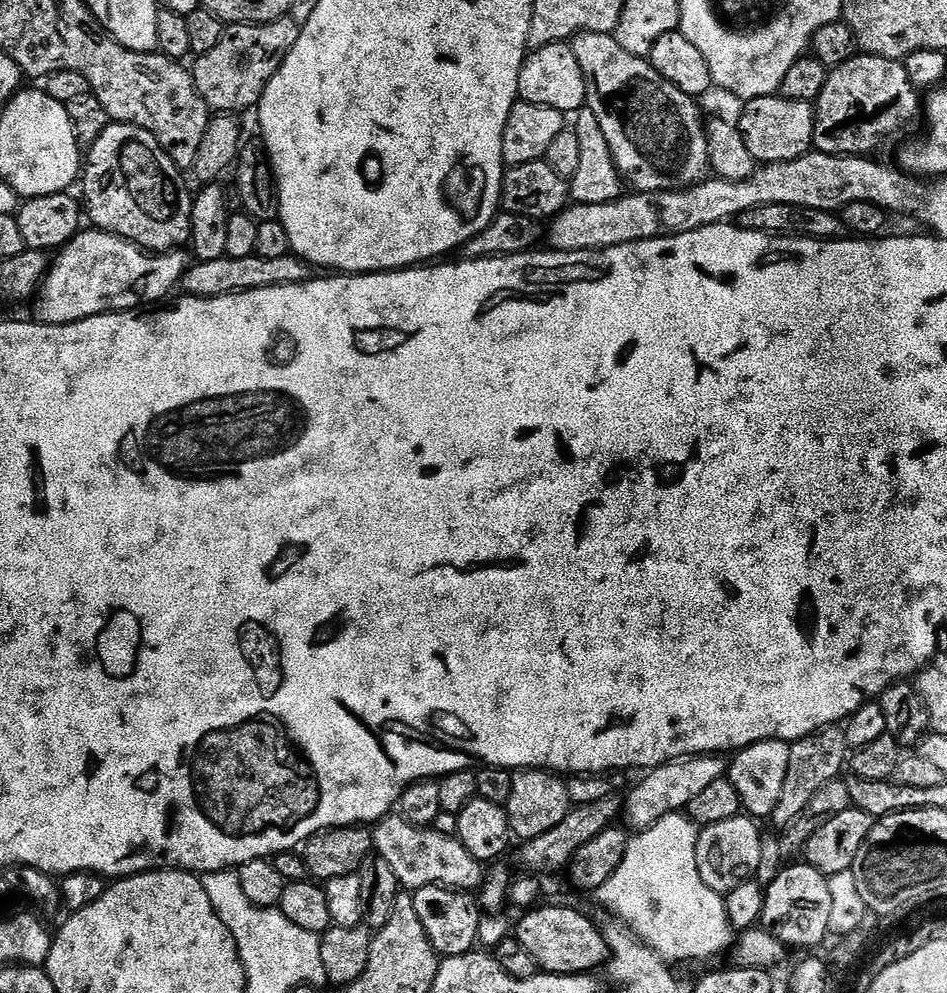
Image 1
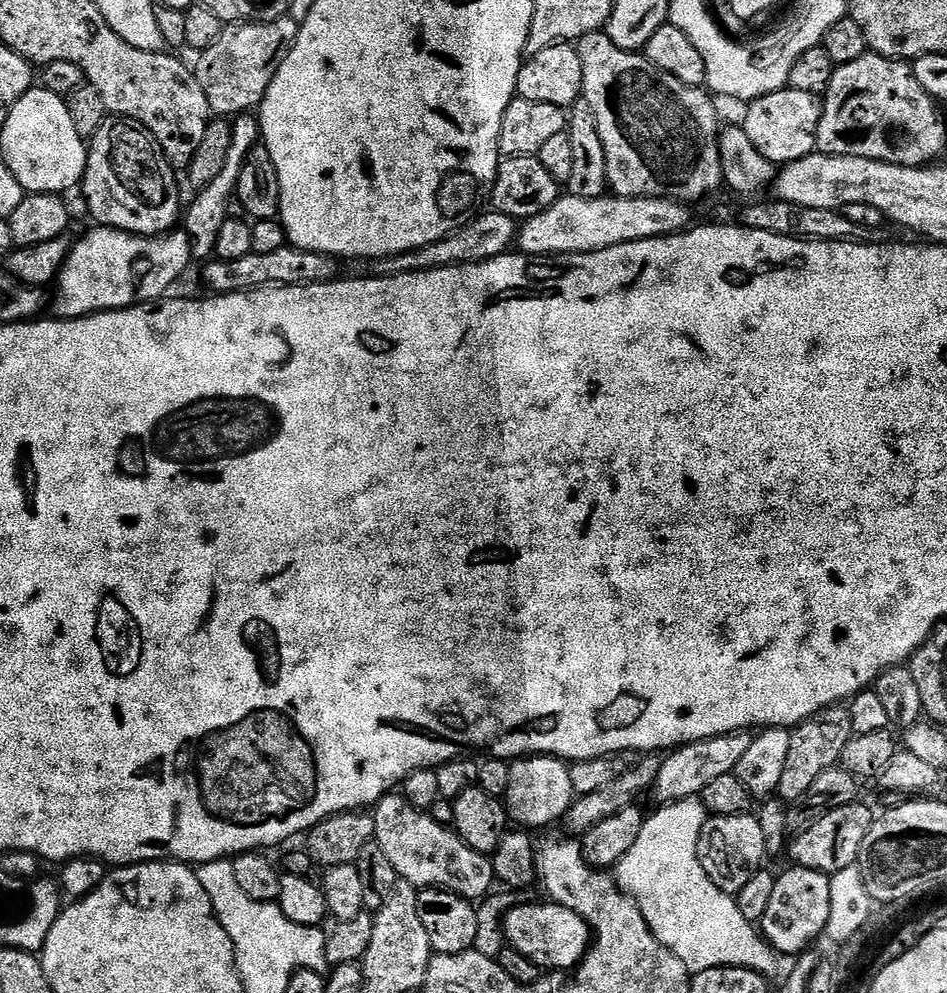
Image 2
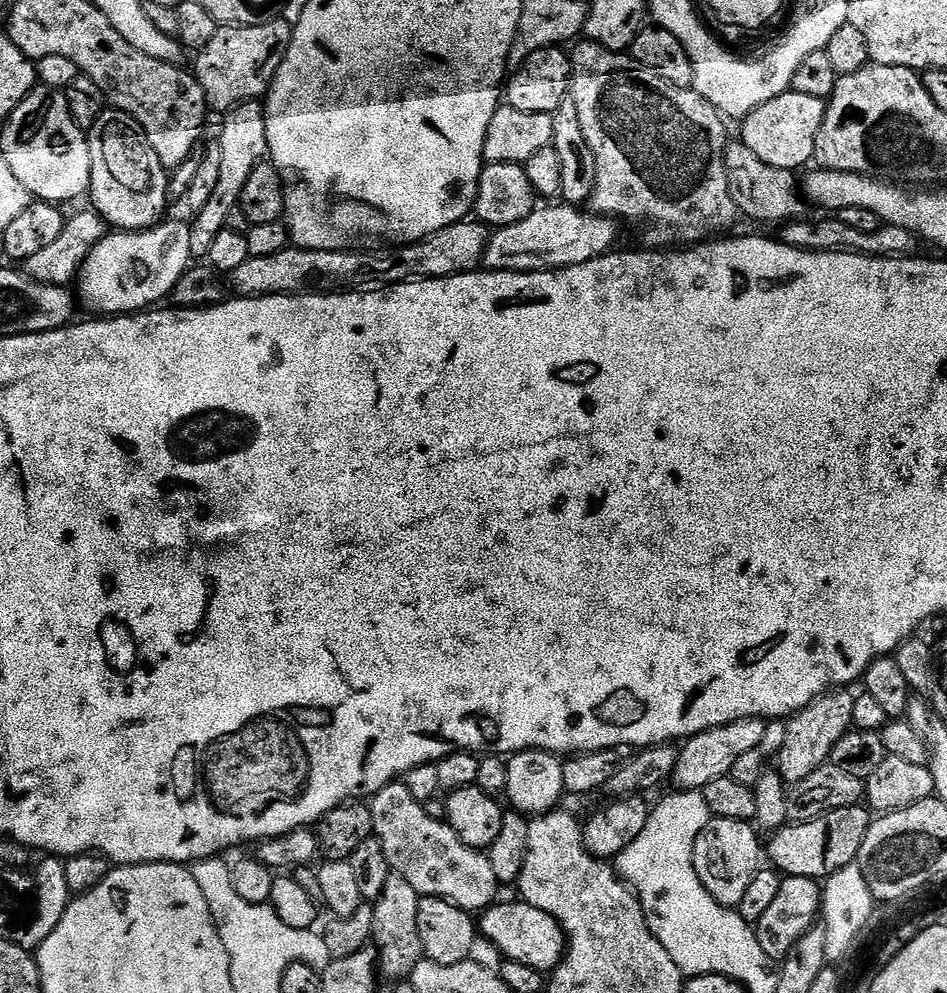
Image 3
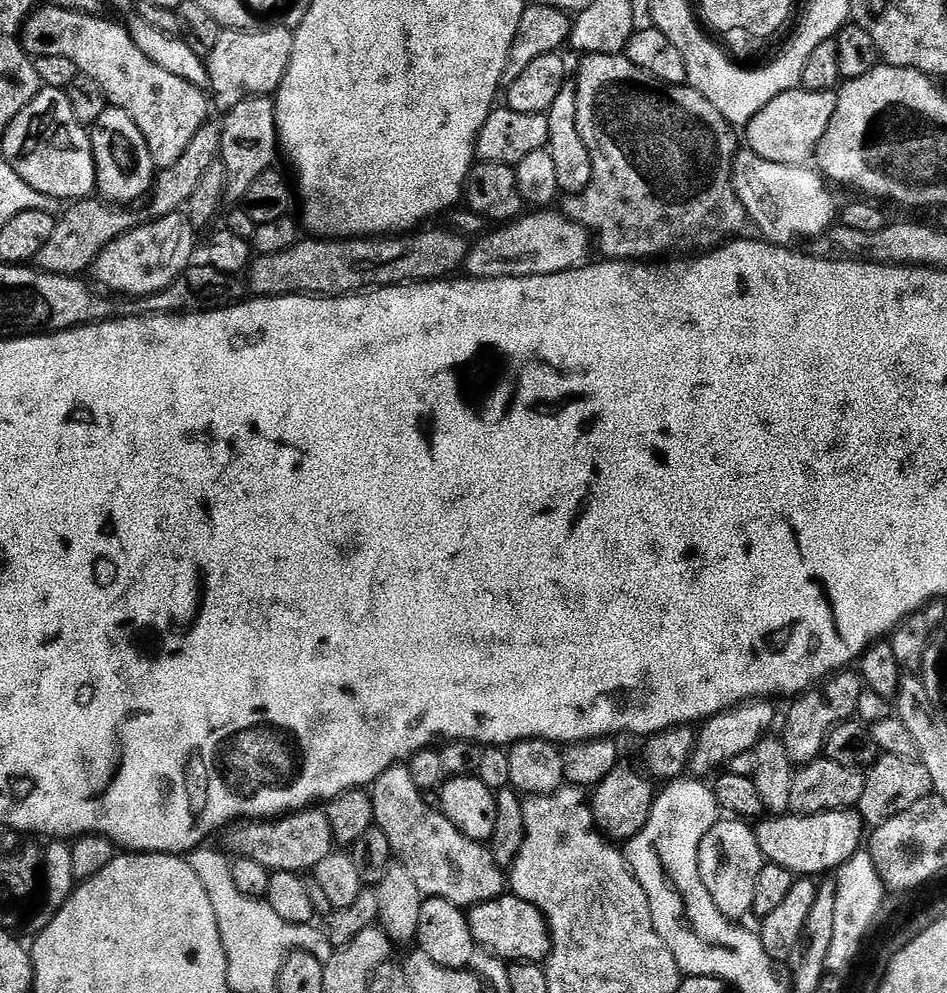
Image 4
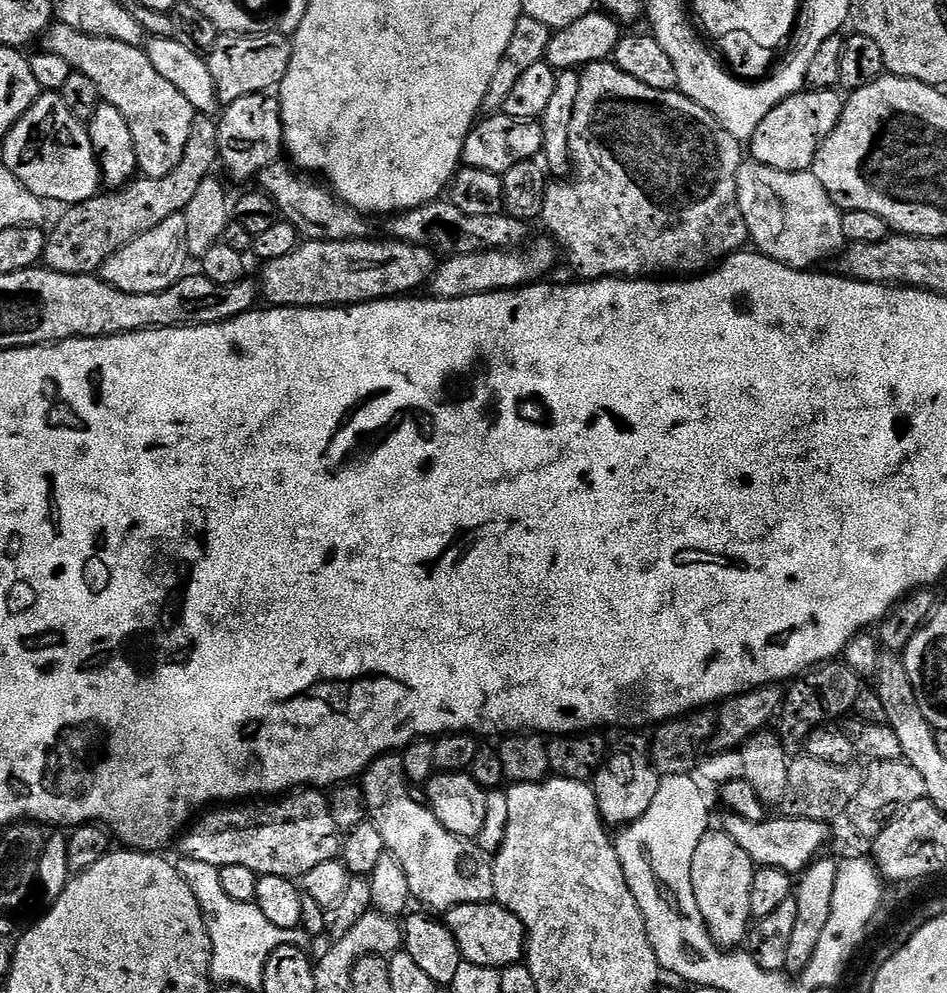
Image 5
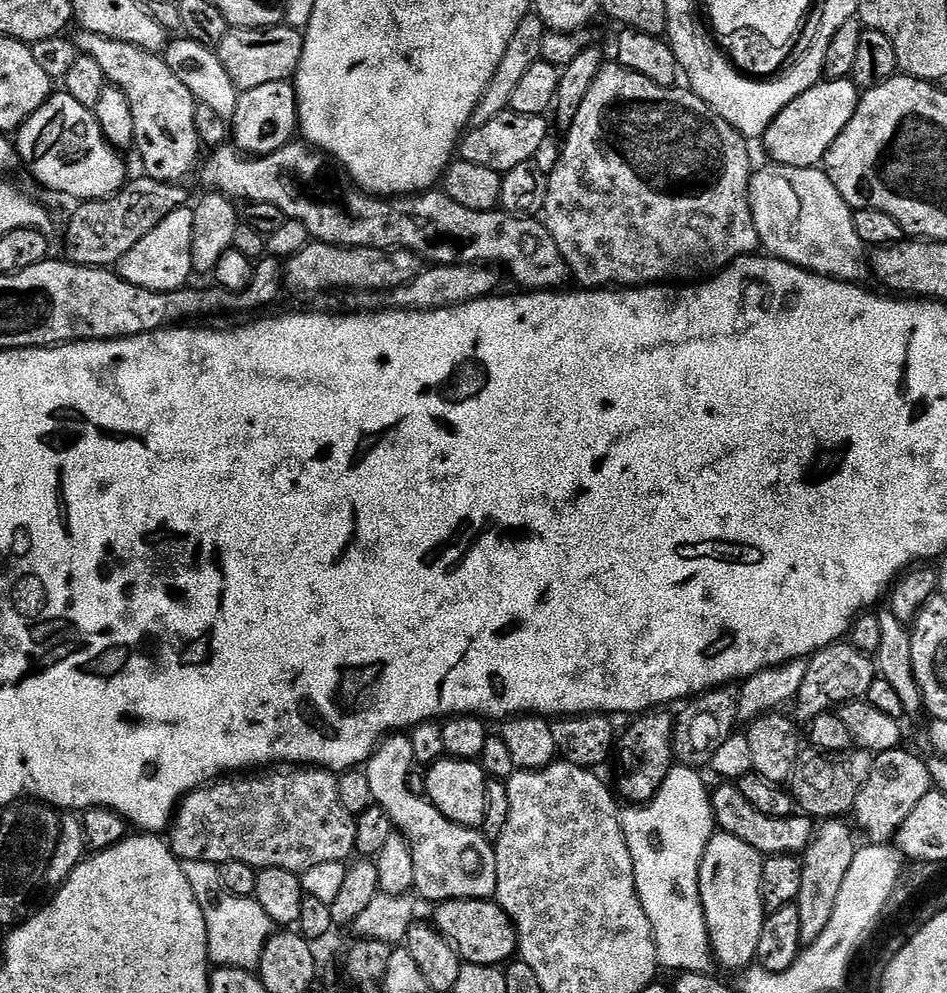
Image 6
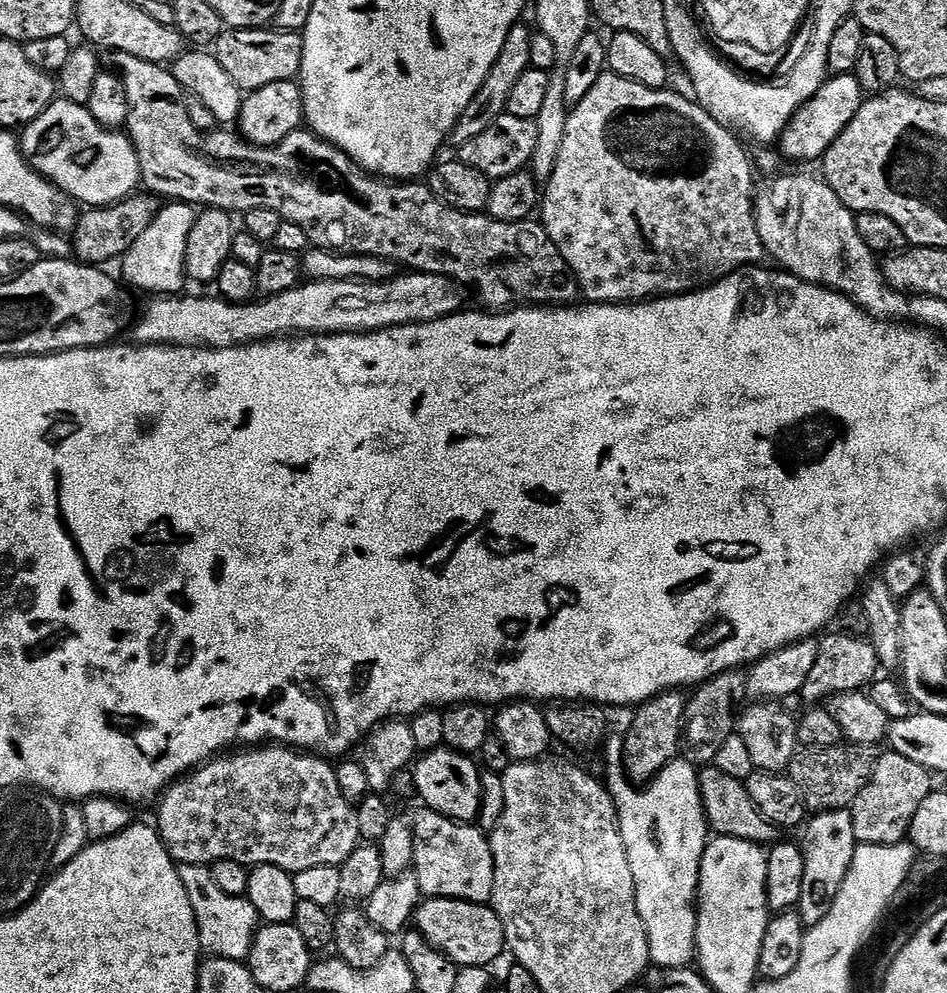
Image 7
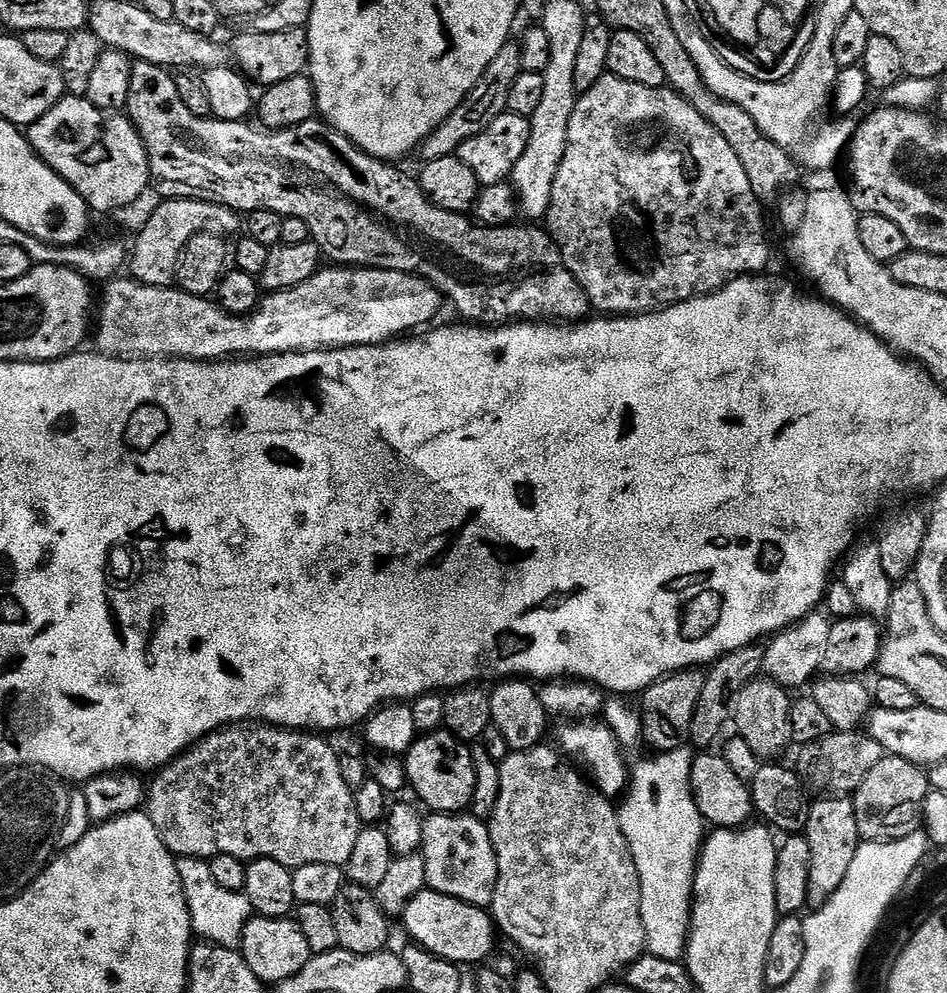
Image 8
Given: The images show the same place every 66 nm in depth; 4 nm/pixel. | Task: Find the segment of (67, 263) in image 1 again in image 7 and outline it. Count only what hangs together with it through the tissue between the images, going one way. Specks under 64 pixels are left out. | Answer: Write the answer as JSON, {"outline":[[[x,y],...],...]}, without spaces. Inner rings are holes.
{"outline":[[[168,202],[161,207],[160,213],[146,226],[146,231],[138,237],[138,242],[122,257],[125,285],[133,284],[148,294],[180,294],[185,291],[186,246],[190,230],[196,225],[197,209],[189,203]]]}

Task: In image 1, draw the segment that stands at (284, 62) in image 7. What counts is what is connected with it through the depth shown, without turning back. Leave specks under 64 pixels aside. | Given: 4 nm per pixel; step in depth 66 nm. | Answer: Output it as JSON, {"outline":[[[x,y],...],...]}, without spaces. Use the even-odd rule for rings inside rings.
{"outline":[[[281,18],[272,24],[234,24],[225,27],[218,46],[214,46],[210,54],[195,57],[196,68],[191,69],[198,94],[208,103],[209,109],[216,114],[241,114],[240,112],[246,111],[247,108],[255,109],[270,78],[274,78],[280,63],[284,61],[286,54],[290,54],[294,42],[298,42],[300,29],[301,25],[291,18]]]}

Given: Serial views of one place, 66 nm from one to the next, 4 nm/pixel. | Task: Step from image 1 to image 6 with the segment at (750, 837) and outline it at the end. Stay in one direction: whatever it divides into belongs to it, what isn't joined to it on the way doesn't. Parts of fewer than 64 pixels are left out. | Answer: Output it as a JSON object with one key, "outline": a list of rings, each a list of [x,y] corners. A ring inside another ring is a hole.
{"outline":[[[717,831],[710,838],[700,863],[700,901],[704,907],[704,917],[708,927],[708,937],[712,943],[712,955],[715,963],[724,968],[740,968],[744,970],[756,960],[758,938],[762,934],[766,909],[762,894],[762,870],[764,860],[754,846],[750,846],[728,832]]]}

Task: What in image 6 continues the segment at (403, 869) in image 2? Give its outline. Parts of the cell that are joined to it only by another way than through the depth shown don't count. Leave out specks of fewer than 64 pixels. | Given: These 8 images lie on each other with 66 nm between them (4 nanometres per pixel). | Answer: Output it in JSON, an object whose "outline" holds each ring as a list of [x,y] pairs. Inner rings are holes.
{"outline":[[[428,721],[416,725],[411,734],[389,734],[380,741],[372,757],[366,762],[368,773],[368,795],[375,807],[386,810],[392,819],[392,827],[399,835],[406,838],[414,854],[414,888],[424,900],[443,902],[445,900],[490,900],[496,894],[496,849],[483,831],[467,832],[462,826],[450,822],[423,795],[414,794],[408,785],[408,775],[413,771],[415,760],[421,766],[435,763],[443,757],[443,725],[439,721]]]}

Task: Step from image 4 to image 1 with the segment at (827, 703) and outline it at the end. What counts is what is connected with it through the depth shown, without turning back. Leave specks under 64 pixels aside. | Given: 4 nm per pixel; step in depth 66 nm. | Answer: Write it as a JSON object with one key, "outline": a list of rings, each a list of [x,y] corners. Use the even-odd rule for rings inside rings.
{"outline":[[[833,726],[821,728],[818,732],[812,732],[800,740],[791,741],[789,769],[786,772],[786,780],[783,783],[782,794],[779,795],[778,804],[774,807],[770,817],[770,823],[776,830],[782,830],[806,810],[810,798],[826,786],[826,782],[837,779],[840,771],[845,771],[850,760],[850,749],[844,737],[843,727]]]}

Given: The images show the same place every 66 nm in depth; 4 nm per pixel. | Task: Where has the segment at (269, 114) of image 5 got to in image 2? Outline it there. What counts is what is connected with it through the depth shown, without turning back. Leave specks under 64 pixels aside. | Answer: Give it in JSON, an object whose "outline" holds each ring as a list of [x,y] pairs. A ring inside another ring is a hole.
{"outline":[[[241,114],[231,121],[232,133],[230,146],[226,153],[226,166],[218,170],[218,178],[210,182],[210,186],[199,189],[192,200],[192,205],[185,207],[182,212],[182,230],[188,236],[193,261],[208,262],[215,257],[218,246],[218,234],[222,231],[222,222],[230,219],[228,207],[233,207],[236,195],[238,174],[242,172],[244,159],[254,150],[262,140],[260,135],[260,121],[255,115]]]}

